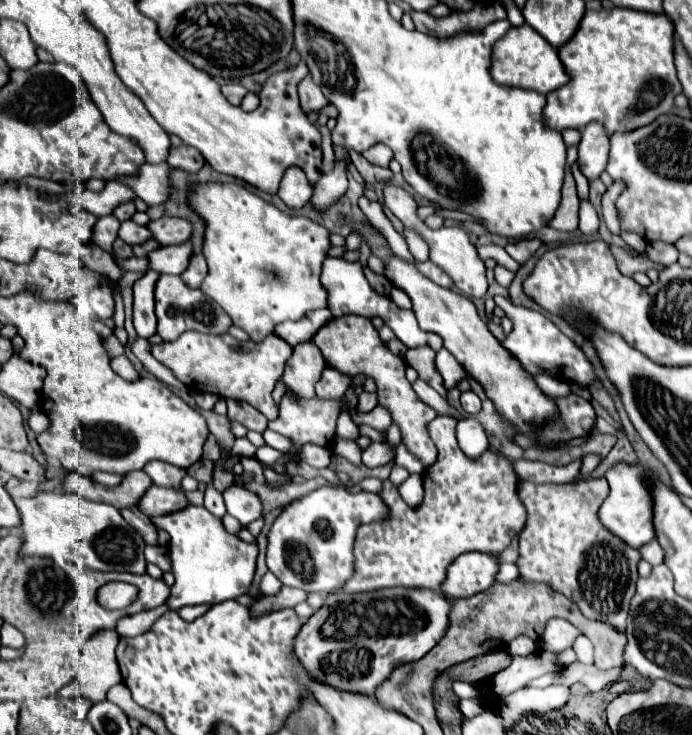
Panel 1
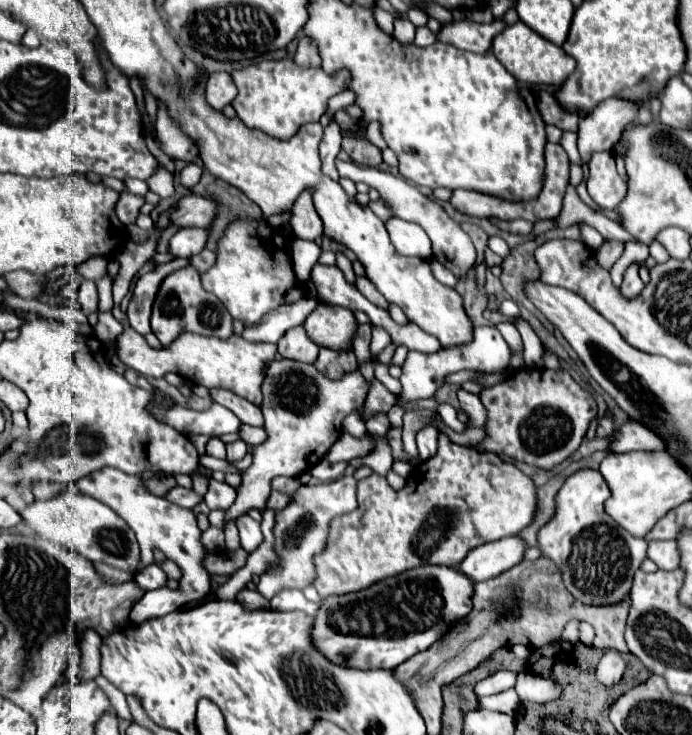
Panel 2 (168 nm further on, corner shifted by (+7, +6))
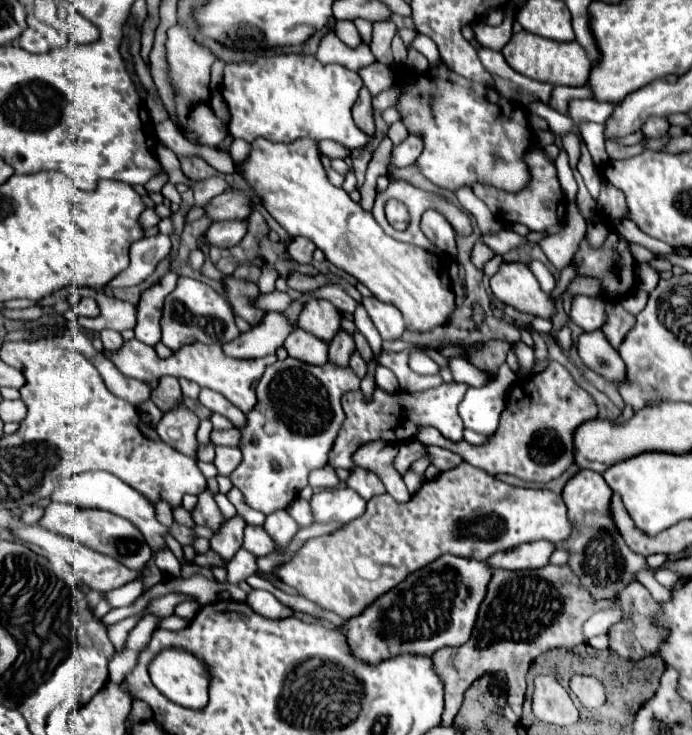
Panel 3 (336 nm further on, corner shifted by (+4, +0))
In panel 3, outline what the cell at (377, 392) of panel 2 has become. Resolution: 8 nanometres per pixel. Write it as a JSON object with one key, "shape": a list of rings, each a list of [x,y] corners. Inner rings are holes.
{"shape":[[[357,350],[351,354],[349,366],[351,366],[351,368],[357,372],[357,376],[359,376],[359,378],[363,378],[363,376],[365,376],[365,372],[367,372],[367,364],[365,364],[365,360],[361,358],[361,354],[359,354]]]}

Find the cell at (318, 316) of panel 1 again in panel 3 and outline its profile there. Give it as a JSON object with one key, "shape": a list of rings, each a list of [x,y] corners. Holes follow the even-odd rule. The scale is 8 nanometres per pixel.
{"shape":[[[267,312],[265,318],[263,318],[263,322],[251,326],[249,332],[243,332],[237,340],[225,344],[223,352],[225,352],[225,356],[231,356],[231,358],[263,358],[263,356],[275,354],[275,350],[279,346],[283,346],[285,338],[289,336],[289,332],[291,332],[293,326],[295,324],[289,324],[289,320],[283,314],[279,314],[279,312]]]}

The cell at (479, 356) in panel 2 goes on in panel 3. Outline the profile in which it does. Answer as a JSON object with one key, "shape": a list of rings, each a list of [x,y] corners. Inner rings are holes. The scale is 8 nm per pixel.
{"shape":[[[411,352],[409,354],[409,368],[417,374],[437,374],[439,366],[427,358],[423,352]]]}

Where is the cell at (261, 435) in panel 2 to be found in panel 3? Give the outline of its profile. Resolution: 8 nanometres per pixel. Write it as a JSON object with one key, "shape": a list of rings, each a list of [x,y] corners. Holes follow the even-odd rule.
{"shape":[[[213,430],[211,432],[211,442],[215,446],[237,446],[237,430]]]}

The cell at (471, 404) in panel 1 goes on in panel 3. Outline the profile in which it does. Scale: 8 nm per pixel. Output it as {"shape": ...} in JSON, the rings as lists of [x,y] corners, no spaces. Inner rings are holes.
{"shape":[[[501,364],[501,376],[497,376],[485,388],[469,388],[459,404],[459,416],[465,428],[479,434],[493,434],[505,408],[507,394],[515,382],[517,376],[511,372],[511,368]]]}

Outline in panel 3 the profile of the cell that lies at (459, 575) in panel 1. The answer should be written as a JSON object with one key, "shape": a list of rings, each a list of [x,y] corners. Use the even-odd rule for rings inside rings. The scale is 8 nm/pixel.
{"shape":[[[547,540],[521,544],[507,552],[497,552],[487,560],[491,568],[505,568],[505,570],[529,570],[529,568],[543,568],[549,564],[551,554],[555,552],[555,544]]]}

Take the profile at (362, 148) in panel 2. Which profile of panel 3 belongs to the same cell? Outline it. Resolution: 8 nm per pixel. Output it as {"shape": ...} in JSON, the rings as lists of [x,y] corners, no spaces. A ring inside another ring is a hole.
{"shape":[[[363,86],[359,92],[359,98],[353,106],[353,120],[355,124],[369,136],[375,134],[375,122],[373,122],[373,108],[371,108],[371,94],[369,90]]]}

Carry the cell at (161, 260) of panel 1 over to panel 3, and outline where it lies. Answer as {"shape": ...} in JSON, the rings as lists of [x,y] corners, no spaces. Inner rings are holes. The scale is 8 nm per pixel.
{"shape":[[[219,220],[215,222],[203,240],[209,240],[211,246],[231,248],[237,246],[247,234],[247,220]]]}

